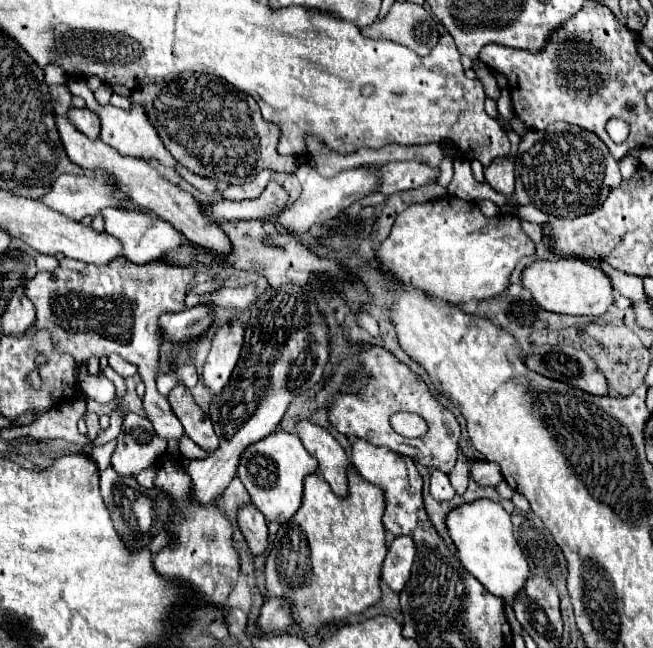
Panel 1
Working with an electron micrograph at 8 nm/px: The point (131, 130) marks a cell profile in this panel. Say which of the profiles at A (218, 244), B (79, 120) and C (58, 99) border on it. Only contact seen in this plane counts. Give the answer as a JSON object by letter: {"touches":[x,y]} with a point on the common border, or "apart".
{"A":{"touches":[119,151]},"B":{"touches":[97,117]},"C":{"touches":[68,91]}}

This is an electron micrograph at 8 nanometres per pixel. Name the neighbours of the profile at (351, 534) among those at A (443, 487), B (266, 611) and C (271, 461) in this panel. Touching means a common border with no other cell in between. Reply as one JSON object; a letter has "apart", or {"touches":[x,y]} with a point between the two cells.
{"A":"apart","B":{"touches":[288,606]},"C":{"touches":[302,497]}}

